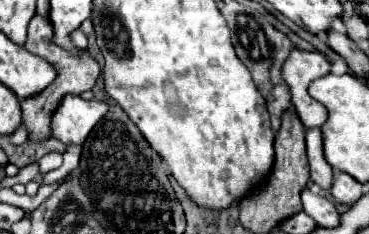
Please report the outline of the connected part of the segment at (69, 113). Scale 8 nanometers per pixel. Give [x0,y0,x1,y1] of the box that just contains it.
[51,96,107,144]

